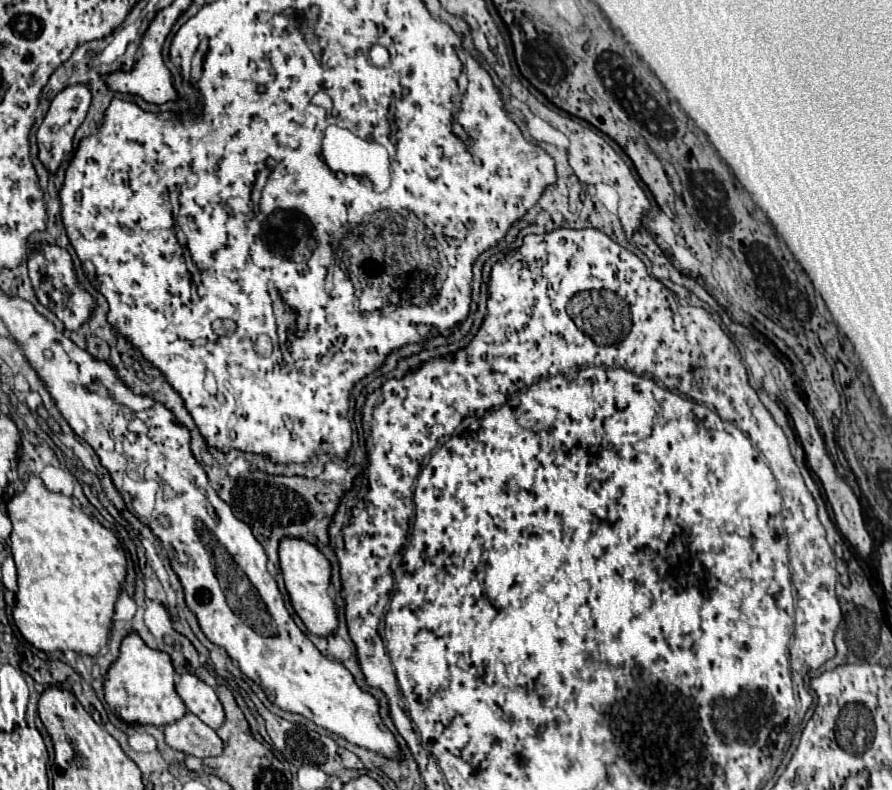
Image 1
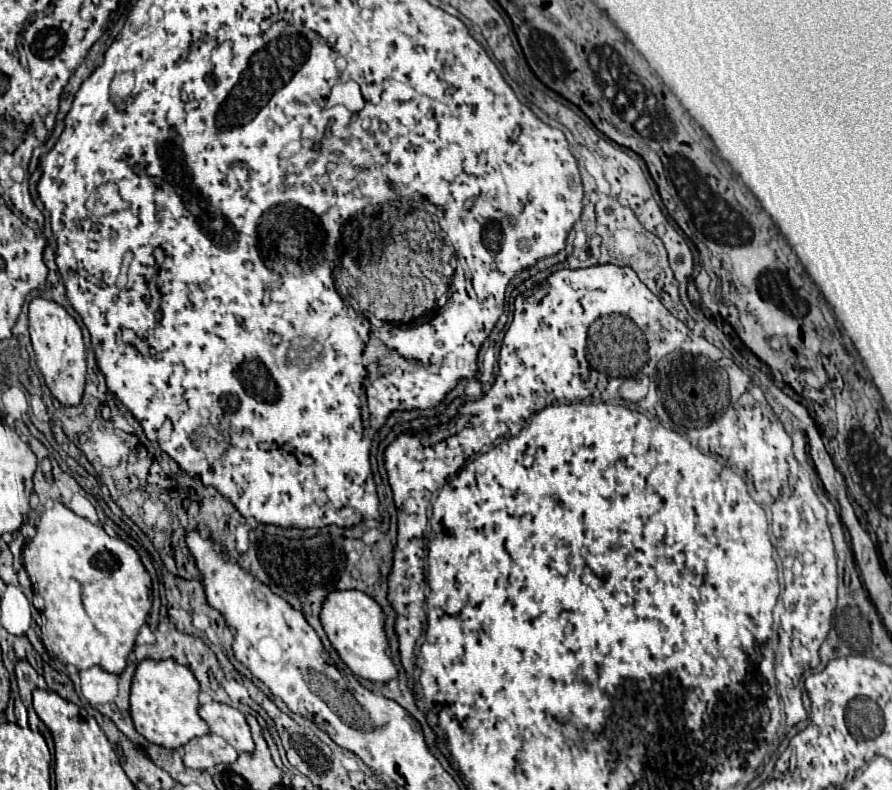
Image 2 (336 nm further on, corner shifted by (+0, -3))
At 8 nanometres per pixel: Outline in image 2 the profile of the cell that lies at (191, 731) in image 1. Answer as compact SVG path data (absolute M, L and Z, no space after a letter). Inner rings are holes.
M215 733L193 737L183 745L183 751L183 763L191 769L211 769L219 763L233 763L239 755L223 737Z

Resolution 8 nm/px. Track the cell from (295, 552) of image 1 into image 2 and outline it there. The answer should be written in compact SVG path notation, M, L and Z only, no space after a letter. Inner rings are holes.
M357 589L331 591L321 605L319 621L333 645L339 653L341 661L355 673L375 683L387 683L397 677L397 669L393 661L385 655L387 639L383 631L383 611L381 607L367 595Z

